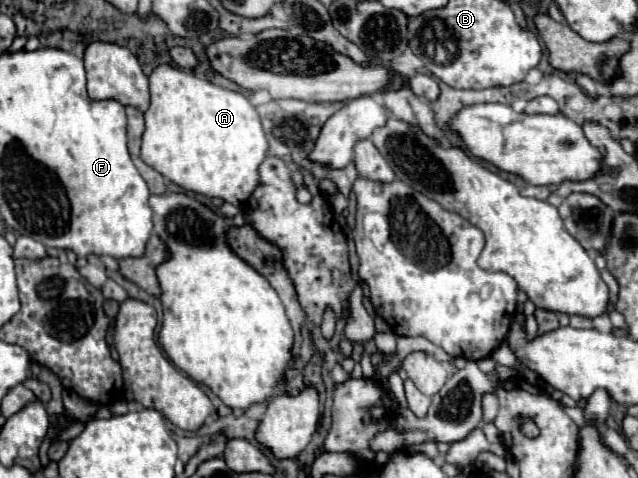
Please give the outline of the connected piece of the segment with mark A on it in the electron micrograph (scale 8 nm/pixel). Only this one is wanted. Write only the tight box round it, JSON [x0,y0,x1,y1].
[141,65,269,207]

